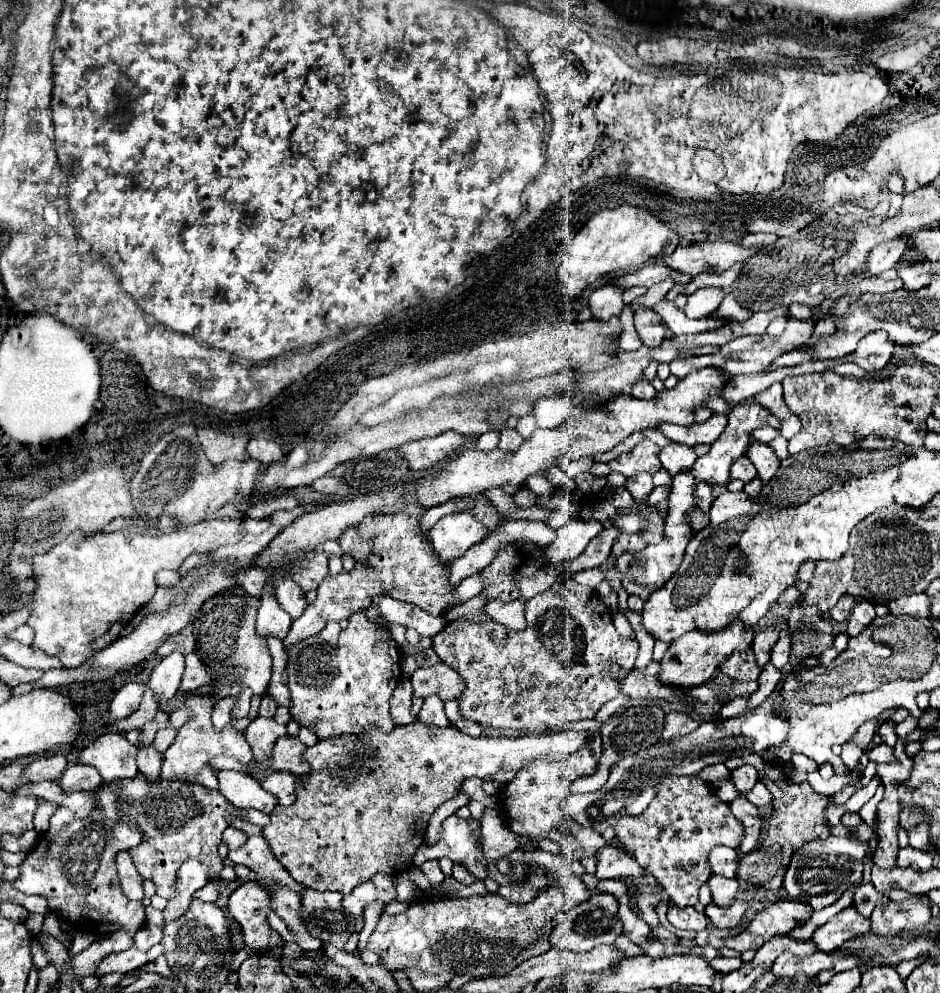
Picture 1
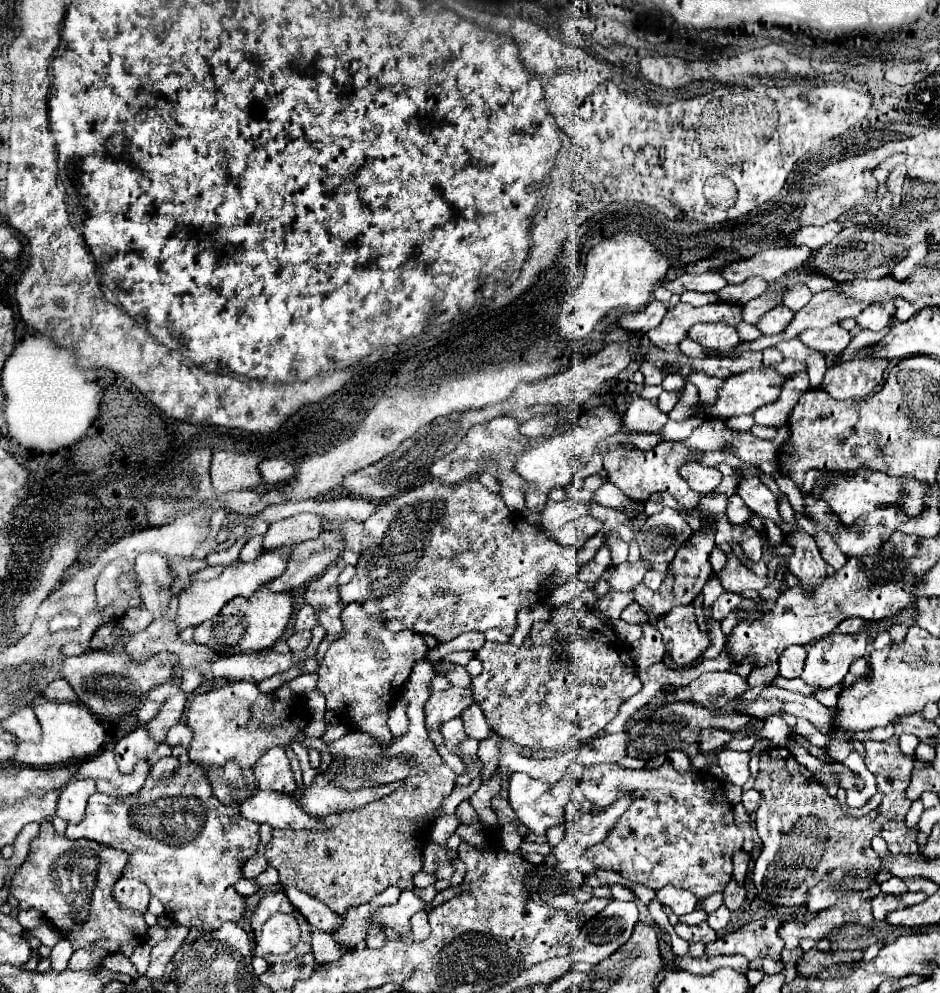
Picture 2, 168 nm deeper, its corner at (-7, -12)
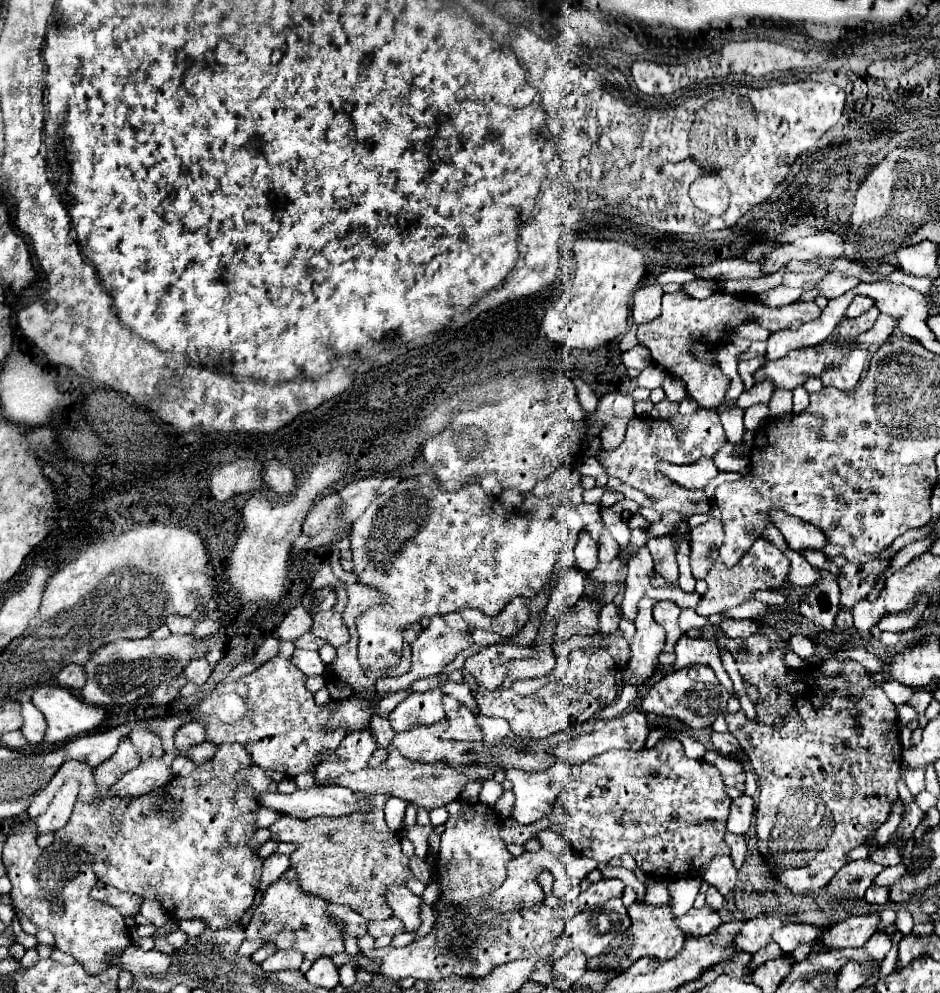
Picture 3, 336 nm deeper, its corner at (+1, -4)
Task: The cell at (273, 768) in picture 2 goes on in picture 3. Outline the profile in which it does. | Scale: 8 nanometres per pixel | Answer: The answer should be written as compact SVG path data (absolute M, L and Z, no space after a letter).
M250 766L250 768L238 770L236 772L236 780L248 782L254 788L254 794L260 794L264 790L276 792L276 788L278 788L278 784L270 776L266 776L266 772L262 768L258 768L258 766Z

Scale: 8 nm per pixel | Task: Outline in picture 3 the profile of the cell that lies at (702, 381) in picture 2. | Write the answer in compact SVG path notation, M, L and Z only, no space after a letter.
M670 292L662 296L662 314L656 320L638 326L638 340L650 350L652 360L658 366L662 366L668 374L674 374L686 382L688 396L696 400L698 406L716 408L722 402L724 390L728 386L728 378L722 374L722 370L716 364L698 362L688 350L688 344L694 340L720 342L724 336L730 334L726 330L734 330L746 318L776 332L776 330L790 328L794 320L804 322L804 304L796 302L782 308L768 308L760 300L752 300L746 296L730 296L724 292L714 292L704 300L692 298L684 292Z

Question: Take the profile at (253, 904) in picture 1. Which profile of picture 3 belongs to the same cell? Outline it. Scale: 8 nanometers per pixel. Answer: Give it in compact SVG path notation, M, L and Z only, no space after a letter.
M288 870L282 874L280 880L272 882L264 890L260 906L254 910L251 922L244 929L245 938L238 948L240 956L252 956L256 950L264 946L265 942L273 943L278 950L300 950L308 960L318 960L320 956L344 952L340 926L328 916L324 916L328 902L324 902L318 896L304 894L296 886L296 880L292 876L294 874Z

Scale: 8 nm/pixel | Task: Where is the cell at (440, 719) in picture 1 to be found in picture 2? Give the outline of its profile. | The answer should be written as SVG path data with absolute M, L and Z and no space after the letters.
M452 718L452 720L444 722L442 728L440 728L440 732L442 732L442 736L444 736L444 746L446 746L448 752L452 752L452 754L458 754L460 744L468 738L468 736L466 736L466 730L464 730L462 718Z

